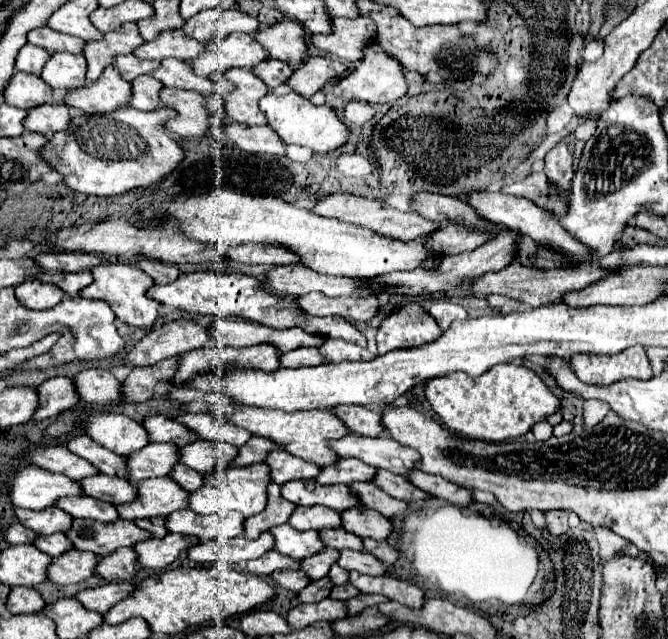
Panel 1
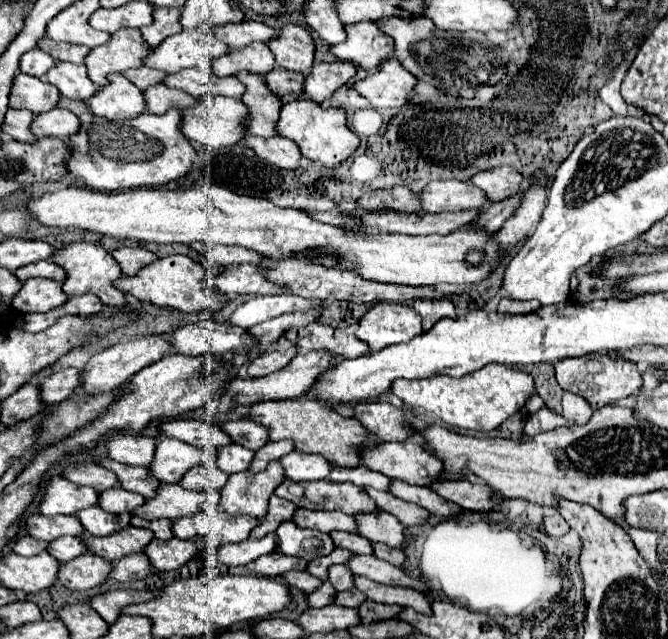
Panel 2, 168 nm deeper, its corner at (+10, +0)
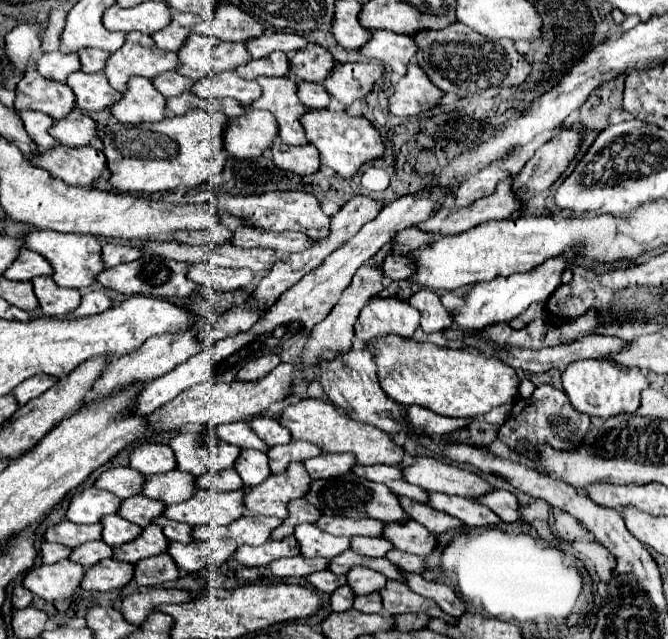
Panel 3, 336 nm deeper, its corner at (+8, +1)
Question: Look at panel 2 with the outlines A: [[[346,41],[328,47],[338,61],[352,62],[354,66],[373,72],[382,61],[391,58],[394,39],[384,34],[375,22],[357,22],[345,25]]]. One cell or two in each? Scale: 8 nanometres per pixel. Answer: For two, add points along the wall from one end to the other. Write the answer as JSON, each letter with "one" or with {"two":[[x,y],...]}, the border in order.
{"A":"one"}

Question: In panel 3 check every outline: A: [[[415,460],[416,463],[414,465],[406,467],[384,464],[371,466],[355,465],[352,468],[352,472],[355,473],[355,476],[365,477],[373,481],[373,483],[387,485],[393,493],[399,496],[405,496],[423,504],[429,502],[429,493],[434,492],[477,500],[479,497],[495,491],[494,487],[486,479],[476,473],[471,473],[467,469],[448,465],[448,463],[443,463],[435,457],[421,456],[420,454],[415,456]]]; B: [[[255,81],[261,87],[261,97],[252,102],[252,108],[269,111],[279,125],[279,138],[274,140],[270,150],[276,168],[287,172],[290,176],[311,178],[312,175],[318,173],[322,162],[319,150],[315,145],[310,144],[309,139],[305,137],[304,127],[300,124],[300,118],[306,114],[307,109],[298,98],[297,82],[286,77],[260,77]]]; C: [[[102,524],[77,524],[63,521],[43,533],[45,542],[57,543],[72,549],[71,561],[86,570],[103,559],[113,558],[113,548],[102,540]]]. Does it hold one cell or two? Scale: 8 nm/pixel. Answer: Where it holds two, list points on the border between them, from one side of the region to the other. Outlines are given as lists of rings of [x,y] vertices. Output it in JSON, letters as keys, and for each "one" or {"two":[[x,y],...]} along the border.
{"A":{"two":[[402,467],[402,475],[406,480],[421,486],[429,492]]},"B":{"two":[[278,139],[290,145],[309,144]]},"C":{"two":[[101,540],[89,540],[72,550]]}}

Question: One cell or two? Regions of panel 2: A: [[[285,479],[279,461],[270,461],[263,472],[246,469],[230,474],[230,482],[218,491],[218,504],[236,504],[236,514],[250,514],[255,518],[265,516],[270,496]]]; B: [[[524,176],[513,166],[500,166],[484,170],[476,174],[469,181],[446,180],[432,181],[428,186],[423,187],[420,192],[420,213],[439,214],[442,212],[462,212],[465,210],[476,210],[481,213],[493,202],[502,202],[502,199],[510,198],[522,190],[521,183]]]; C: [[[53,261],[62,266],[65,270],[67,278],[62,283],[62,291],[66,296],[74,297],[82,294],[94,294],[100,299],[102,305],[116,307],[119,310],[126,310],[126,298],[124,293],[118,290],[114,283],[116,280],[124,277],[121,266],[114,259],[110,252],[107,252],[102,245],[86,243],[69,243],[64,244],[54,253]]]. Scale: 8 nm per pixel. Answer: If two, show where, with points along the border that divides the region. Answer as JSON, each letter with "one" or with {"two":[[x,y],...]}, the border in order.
{"A":"one","B":{"two":[[469,182],[472,182],[485,194],[489,203]]},"C":"one"}

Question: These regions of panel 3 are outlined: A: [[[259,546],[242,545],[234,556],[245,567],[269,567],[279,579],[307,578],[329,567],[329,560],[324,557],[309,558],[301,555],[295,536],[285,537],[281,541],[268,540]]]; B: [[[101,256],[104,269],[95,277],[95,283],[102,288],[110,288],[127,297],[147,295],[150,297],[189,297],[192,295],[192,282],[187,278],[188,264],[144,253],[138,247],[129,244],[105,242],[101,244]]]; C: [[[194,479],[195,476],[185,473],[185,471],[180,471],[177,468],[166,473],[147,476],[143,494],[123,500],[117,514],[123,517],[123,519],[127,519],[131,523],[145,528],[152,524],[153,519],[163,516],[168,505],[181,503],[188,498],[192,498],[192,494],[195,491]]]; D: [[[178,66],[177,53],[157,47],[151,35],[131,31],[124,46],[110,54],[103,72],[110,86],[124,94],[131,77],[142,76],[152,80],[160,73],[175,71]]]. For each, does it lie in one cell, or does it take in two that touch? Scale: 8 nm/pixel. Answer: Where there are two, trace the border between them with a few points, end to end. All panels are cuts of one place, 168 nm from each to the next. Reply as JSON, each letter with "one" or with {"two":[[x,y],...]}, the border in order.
{"A":{"two":[[299,554],[280,557],[269,566]]},"B":{"two":[[144,253],[129,262],[104,268]]},"C":{"two":[[142,494],[161,500],[167,505]]},"D":"one"}

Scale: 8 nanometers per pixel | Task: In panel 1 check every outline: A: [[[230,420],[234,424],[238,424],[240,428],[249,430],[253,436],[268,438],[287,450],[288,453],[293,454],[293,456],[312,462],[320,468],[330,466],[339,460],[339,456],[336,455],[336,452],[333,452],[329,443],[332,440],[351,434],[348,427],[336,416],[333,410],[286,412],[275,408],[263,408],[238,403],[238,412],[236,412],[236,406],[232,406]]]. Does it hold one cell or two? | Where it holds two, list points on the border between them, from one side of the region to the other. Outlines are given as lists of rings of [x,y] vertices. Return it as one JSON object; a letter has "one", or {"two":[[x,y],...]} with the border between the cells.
{"A":"one"}

